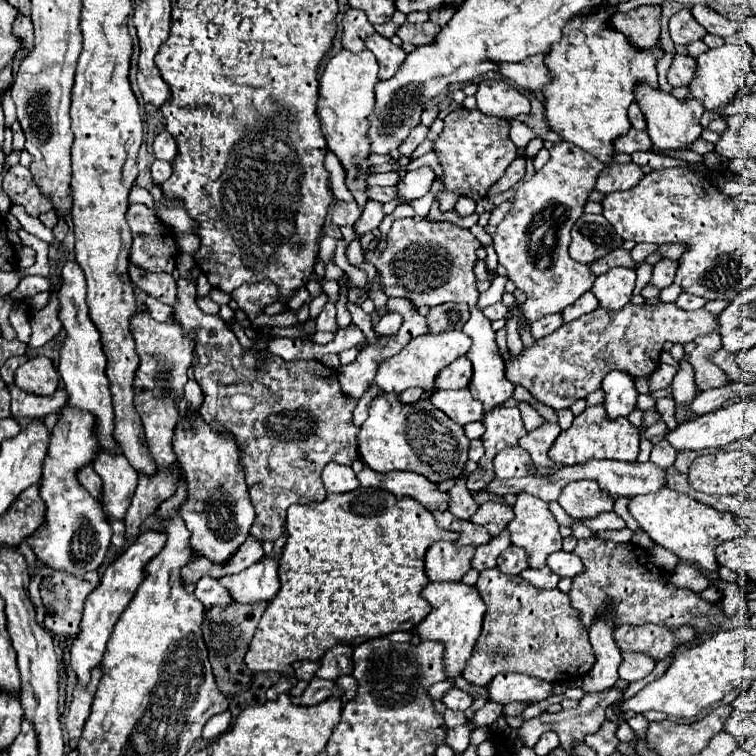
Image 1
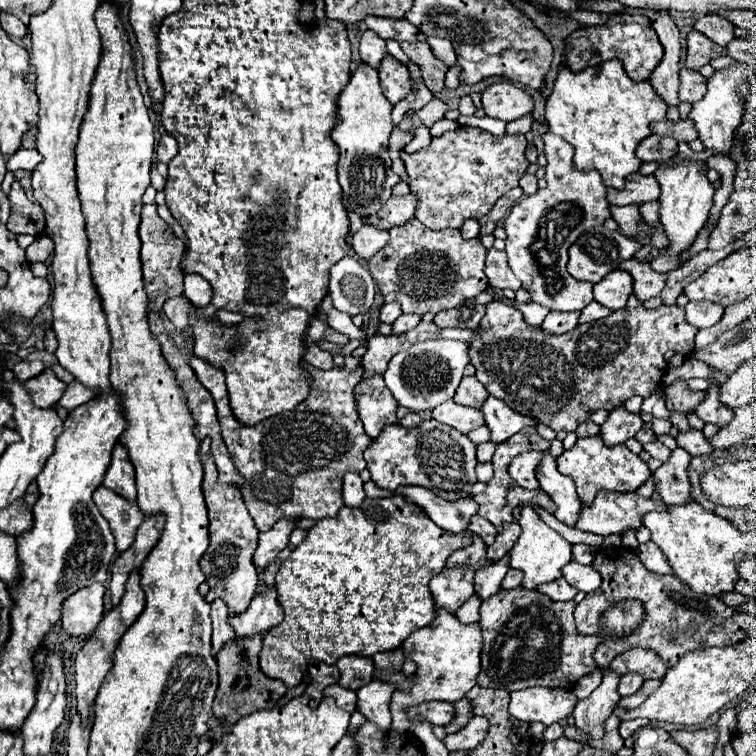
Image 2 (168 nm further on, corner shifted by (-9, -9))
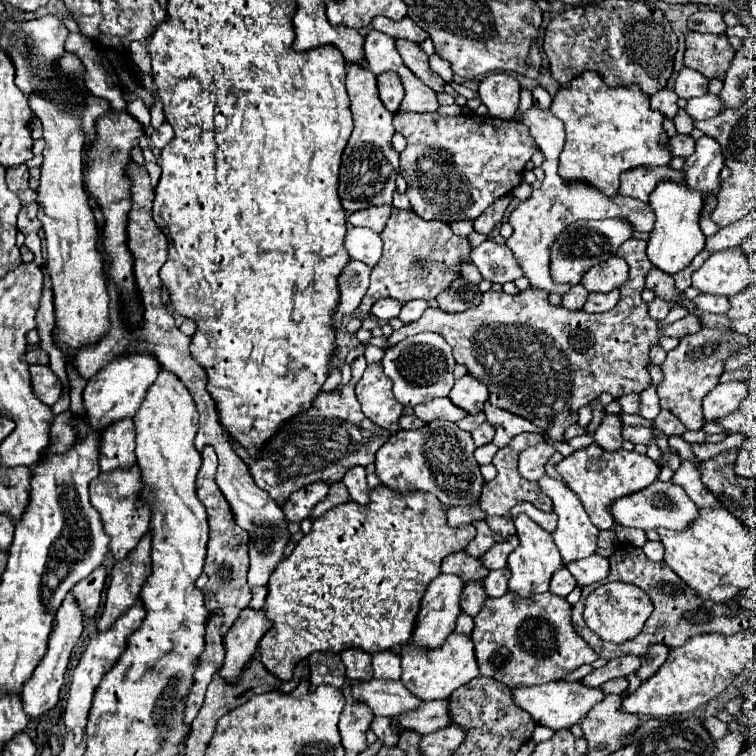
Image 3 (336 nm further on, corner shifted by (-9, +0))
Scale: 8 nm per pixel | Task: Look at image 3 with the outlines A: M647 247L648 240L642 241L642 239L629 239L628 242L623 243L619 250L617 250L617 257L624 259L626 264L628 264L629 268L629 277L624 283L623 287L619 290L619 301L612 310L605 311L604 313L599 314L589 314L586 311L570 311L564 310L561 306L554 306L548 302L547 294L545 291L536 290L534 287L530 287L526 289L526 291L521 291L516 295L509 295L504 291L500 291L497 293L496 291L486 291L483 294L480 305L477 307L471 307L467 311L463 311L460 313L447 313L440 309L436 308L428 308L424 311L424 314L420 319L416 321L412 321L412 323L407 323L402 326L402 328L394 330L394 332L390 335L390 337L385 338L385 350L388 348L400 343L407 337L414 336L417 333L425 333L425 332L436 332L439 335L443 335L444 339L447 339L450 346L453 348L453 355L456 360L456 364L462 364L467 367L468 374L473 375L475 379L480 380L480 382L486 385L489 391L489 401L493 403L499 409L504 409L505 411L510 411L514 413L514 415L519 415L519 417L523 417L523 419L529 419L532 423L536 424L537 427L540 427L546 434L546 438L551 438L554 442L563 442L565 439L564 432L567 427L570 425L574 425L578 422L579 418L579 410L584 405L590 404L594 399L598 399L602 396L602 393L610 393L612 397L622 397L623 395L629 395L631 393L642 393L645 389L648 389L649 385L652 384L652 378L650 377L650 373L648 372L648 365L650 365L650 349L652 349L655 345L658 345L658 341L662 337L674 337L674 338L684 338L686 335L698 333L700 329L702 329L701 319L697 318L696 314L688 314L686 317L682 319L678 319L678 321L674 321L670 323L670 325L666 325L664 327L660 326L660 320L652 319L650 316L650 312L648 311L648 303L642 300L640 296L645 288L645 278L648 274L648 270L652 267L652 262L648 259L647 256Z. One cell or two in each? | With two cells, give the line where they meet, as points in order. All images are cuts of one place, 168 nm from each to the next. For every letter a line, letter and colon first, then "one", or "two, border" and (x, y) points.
A: one

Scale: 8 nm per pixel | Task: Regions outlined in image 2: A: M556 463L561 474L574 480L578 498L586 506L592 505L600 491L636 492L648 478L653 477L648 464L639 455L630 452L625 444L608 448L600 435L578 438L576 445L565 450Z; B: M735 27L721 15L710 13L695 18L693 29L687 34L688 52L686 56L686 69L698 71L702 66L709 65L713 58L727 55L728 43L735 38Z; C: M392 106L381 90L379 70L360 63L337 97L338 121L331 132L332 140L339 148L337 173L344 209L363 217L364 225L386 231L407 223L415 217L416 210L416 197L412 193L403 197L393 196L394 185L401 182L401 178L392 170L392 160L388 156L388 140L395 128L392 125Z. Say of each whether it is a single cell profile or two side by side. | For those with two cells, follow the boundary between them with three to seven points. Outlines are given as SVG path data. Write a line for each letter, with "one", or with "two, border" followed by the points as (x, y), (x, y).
A: one
B: two, border (692, 29), (699, 31), (713, 42), (724, 47)
C: two, border (392, 196), (377, 211), (363, 217)

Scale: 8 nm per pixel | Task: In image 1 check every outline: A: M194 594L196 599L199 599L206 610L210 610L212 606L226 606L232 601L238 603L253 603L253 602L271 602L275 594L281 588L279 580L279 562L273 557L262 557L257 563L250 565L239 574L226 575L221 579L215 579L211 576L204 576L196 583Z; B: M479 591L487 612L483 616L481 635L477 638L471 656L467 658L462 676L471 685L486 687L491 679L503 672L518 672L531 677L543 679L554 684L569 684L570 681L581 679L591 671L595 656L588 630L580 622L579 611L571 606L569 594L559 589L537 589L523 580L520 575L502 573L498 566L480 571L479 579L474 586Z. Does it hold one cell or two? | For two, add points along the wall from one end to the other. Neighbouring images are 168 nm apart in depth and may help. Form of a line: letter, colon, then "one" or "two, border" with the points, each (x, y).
A: two, border (218, 582), (227, 589), (234, 599)
B: one

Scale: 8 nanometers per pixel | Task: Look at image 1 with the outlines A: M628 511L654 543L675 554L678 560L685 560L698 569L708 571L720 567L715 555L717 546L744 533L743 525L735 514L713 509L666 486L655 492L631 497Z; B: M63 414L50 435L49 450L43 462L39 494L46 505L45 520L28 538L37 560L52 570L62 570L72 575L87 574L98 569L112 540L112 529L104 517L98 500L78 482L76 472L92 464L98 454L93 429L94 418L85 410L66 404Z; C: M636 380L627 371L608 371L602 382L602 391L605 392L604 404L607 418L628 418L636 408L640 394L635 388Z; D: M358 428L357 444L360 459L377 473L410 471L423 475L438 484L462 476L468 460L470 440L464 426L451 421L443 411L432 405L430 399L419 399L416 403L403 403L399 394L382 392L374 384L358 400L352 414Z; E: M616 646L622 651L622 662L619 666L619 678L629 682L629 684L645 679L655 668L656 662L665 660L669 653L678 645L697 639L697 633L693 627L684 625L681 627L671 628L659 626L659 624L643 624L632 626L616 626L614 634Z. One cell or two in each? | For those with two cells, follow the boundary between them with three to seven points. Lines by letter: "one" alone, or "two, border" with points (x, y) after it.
A: one
B: one
C: one
D: two, border (382, 392), (370, 401), (367, 407), (367, 415), (358, 427)
E: two, border (622, 652), (630, 650), (641, 651), (649, 654), (656, 661)

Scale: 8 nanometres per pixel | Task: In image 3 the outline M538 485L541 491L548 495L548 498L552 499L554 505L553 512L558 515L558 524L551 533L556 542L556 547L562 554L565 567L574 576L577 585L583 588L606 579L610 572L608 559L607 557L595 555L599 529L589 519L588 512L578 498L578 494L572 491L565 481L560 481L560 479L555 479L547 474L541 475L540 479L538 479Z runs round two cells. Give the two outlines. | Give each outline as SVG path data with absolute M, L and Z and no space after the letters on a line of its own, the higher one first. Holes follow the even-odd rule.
M547 474L541 475L540 479L538 479L538 485L541 491L548 495L548 498L552 499L554 505L553 512L558 515L558 524L556 529L551 533L556 542L556 547L558 547L562 554L564 564L594 555L595 549L597 549L599 529L589 519L588 512L578 498L578 494L572 491L571 487L568 487L565 481L560 481L560 479L555 479Z
M595 554L571 563L565 563L565 567L576 579L577 585L582 588L606 579L610 572L607 557Z

